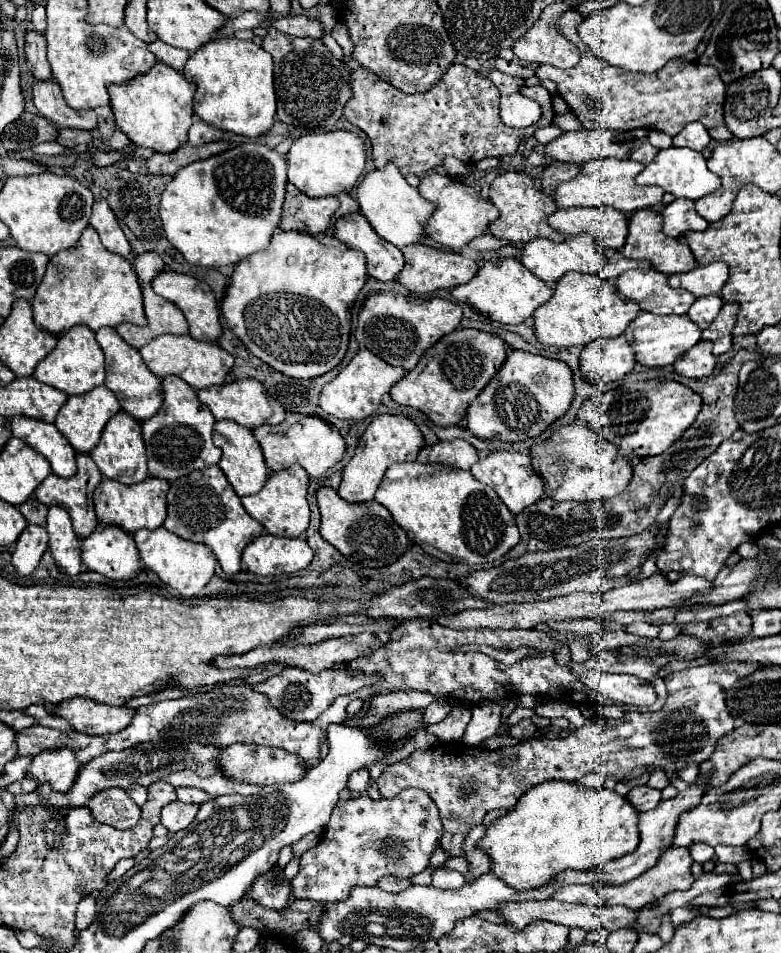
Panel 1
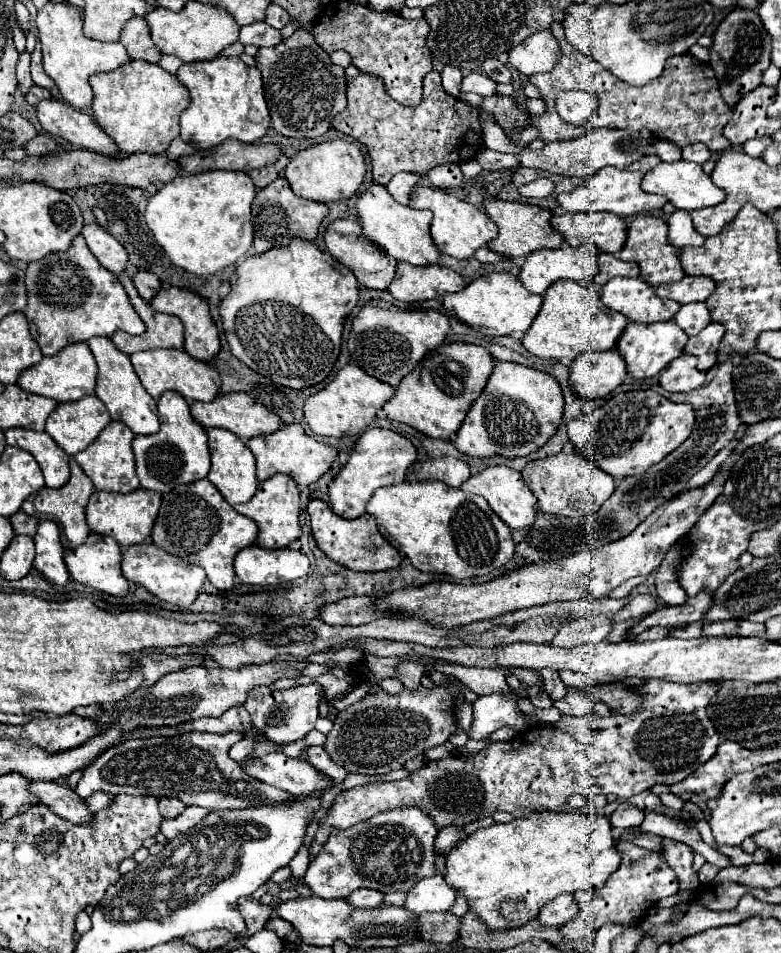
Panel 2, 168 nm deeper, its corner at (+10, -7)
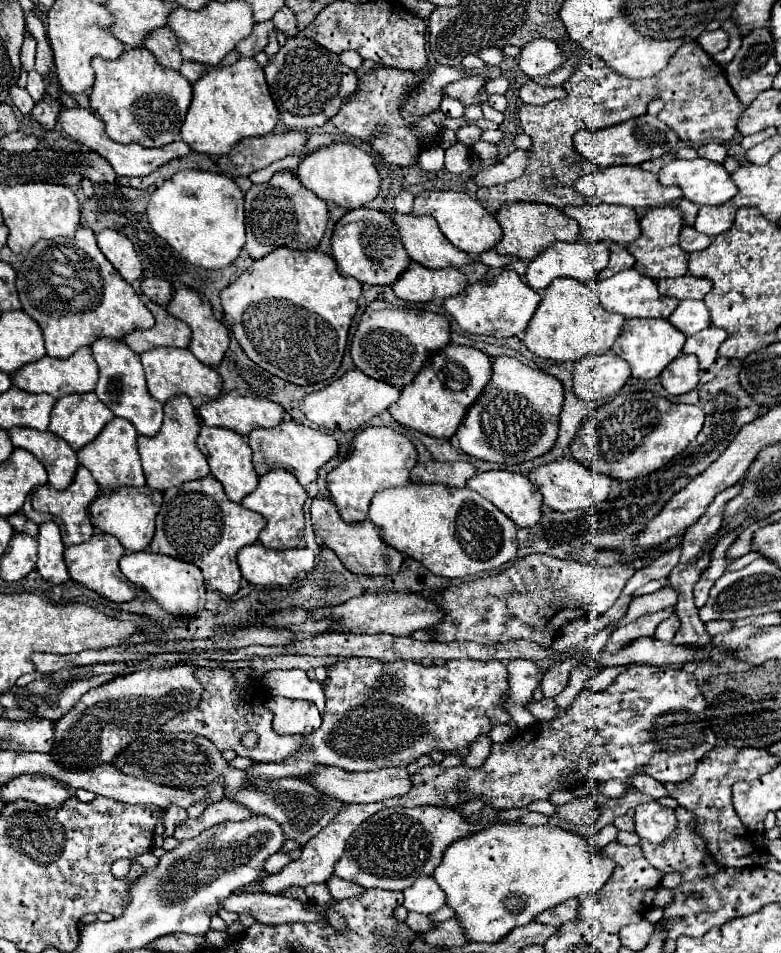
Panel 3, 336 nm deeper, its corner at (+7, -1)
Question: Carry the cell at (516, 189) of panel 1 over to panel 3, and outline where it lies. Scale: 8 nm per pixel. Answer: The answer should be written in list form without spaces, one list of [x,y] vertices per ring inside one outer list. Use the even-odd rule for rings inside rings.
[[[504,203],[502,209],[496,213],[496,219],[504,231],[502,239],[494,247],[502,255],[514,255],[520,259],[534,259],[544,247],[556,241],[574,243],[578,239],[578,223],[566,217],[560,209],[544,203]]]

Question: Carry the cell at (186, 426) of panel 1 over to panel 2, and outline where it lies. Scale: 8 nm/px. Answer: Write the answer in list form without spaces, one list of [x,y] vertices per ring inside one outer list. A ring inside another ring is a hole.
[[[165,391],[157,399],[161,429],[155,435],[137,435],[133,439],[133,453],[137,461],[137,477],[143,489],[167,493],[179,485],[205,479],[211,467],[207,451],[207,433],[193,421],[189,403],[175,391]]]

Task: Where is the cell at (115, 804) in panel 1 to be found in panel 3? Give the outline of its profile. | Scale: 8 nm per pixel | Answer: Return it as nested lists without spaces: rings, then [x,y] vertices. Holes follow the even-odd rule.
[[[20,775],[20,779],[4,785],[2,795],[8,801],[28,799],[44,807],[62,807],[70,797],[70,789],[48,775]]]

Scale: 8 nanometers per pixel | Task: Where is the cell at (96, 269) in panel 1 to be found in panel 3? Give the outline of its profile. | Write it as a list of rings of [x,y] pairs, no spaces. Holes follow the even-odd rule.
[[[80,227],[70,239],[36,243],[18,269],[16,289],[22,309],[38,321],[50,357],[66,359],[82,345],[92,345],[98,337],[122,339],[132,329],[150,329],[154,325],[152,313],[102,255],[88,227]]]

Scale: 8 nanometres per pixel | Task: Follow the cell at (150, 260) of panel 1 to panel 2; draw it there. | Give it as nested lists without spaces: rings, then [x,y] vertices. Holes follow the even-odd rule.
[[[139,271],[139,273],[135,273],[133,285],[137,287],[139,295],[141,295],[145,301],[151,301],[151,299],[155,297],[155,293],[161,289],[159,279],[153,277],[153,273],[149,273],[149,271]]]

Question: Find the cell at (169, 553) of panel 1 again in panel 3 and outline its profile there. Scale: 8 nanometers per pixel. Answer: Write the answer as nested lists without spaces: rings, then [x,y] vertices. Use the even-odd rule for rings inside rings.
[[[138,551],[138,553],[126,553],[120,559],[120,571],[126,579],[130,579],[136,587],[146,589],[162,609],[166,609],[172,615],[198,615],[204,609],[206,603],[206,583],[202,577],[202,571],[186,561],[174,559],[170,555],[152,553],[152,551]]]

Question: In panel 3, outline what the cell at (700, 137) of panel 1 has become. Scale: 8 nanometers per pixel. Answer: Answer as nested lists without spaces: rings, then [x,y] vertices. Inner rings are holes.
[[[706,143],[706,145],[698,147],[698,155],[708,161],[722,163],[726,159],[726,147],[722,143]]]

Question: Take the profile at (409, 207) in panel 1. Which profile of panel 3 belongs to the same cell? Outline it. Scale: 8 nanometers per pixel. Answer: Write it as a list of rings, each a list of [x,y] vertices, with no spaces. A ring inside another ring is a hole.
[[[390,211],[386,215],[398,227],[402,245],[412,261],[430,269],[462,267],[470,263],[468,253],[456,249],[452,243],[448,243],[448,239],[444,239],[432,215],[416,217],[412,213],[398,213],[398,211]]]

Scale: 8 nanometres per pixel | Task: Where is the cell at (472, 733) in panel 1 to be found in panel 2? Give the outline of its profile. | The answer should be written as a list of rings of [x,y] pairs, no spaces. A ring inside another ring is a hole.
[[[509,689],[507,693],[491,693],[479,697],[473,703],[471,739],[485,739],[499,727],[511,727],[513,731],[525,731],[529,719],[519,711],[517,701],[527,697],[525,689]]]

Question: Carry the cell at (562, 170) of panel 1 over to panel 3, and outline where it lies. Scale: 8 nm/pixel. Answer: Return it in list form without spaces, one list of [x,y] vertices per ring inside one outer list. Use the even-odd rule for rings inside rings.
[[[570,39],[558,43],[566,61],[576,61],[574,73],[570,75],[564,85],[576,85],[568,89],[568,97],[562,101],[550,101],[546,105],[522,105],[518,111],[520,125],[526,135],[532,137],[532,161],[526,167],[524,175],[516,181],[496,185],[496,187],[482,187],[478,189],[478,201],[484,203],[486,209],[492,213],[508,201],[534,201],[546,203],[556,209],[564,209],[568,205],[582,205],[584,199],[576,195],[574,181],[586,173],[596,171],[594,163],[584,163],[572,147],[572,135],[580,129],[604,129],[628,119],[640,117],[646,113],[650,101],[662,99],[664,107],[660,111],[660,119],[676,131],[680,141],[688,145],[702,145],[708,141],[728,141],[736,135],[736,121],[744,111],[744,105],[734,95],[732,87],[728,87],[724,69],[694,41],[680,47],[668,67],[660,71],[660,75],[648,79],[628,79],[612,71],[600,57],[588,53],[580,45]],[[556,177],[558,185],[552,189],[542,189],[542,179]]]

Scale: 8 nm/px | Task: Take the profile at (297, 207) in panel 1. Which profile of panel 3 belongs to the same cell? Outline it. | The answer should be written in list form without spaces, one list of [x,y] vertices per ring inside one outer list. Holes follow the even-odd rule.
[[[278,171],[268,183],[252,185],[246,191],[246,251],[260,259],[278,247],[316,249],[328,223],[328,205],[304,189],[292,171]]]

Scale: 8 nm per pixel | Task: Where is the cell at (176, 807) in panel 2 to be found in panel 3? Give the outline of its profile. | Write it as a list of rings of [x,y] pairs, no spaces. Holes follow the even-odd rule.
[[[172,805],[168,809],[164,809],[164,827],[166,827],[166,835],[170,835],[174,831],[174,827],[178,823],[182,823],[186,819],[186,809]]]

